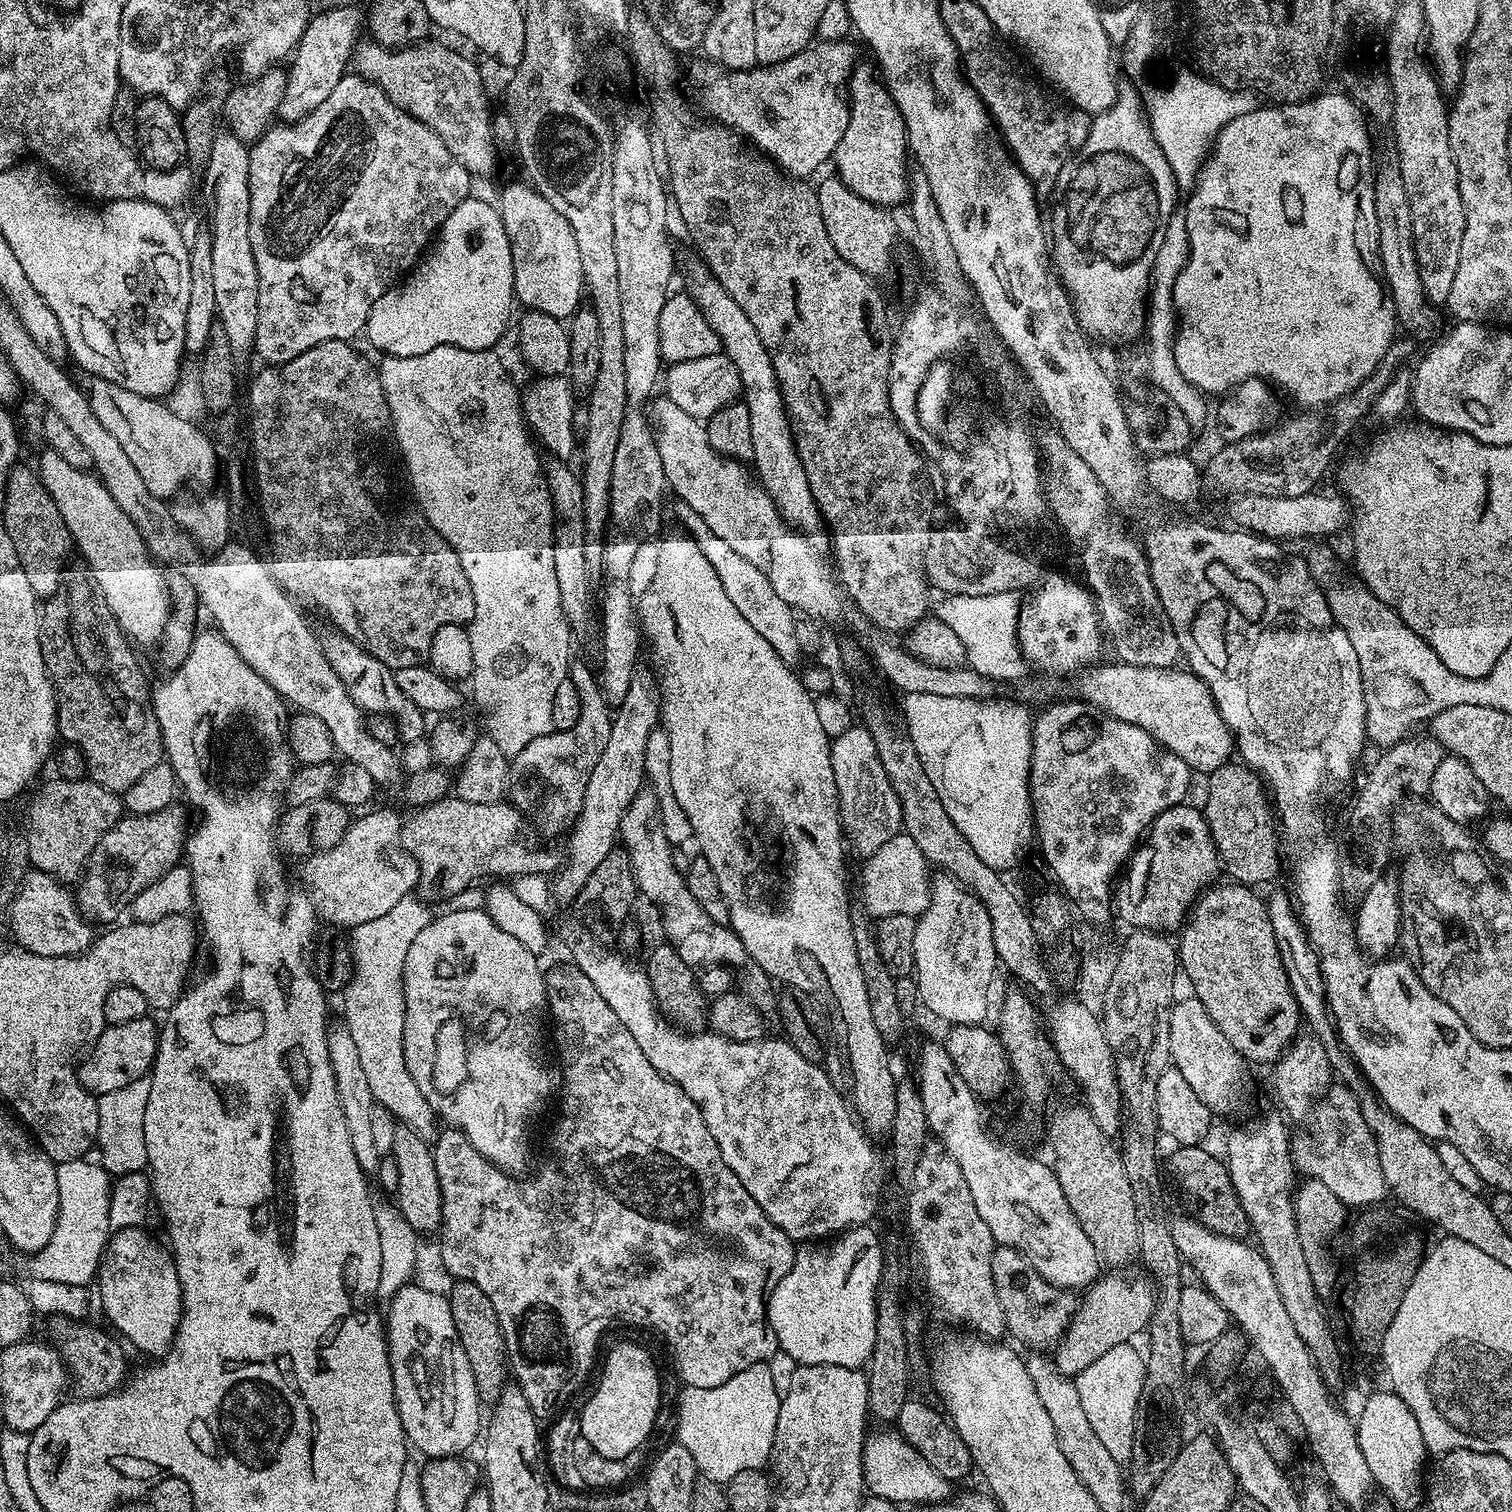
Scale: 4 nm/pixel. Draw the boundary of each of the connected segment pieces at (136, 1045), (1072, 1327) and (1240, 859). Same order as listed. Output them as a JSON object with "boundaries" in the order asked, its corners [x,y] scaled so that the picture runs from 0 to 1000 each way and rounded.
{"boundaries":[[[[97,671],[89,676],[69,679],[69,683],[52,704],[52,711],[57,722],[65,726],[75,721],[81,721],[81,718],[86,718],[86,716],[95,714],[100,710],[104,690],[104,677],[101,674],[100,671]]],[[[730,843],[716,855],[703,887],[697,892],[697,901],[702,909],[711,911],[724,901],[724,898],[737,895],[740,889],[750,886],[759,879],[765,863],[765,853],[763,847],[757,844]]],[[[813,504],[799,512],[798,517],[799,527],[795,531],[795,536],[809,576],[812,576],[814,581],[820,585],[833,586],[843,581],[847,569],[845,565],[845,548],[843,544],[839,524],[833,514],[822,505]]]]}

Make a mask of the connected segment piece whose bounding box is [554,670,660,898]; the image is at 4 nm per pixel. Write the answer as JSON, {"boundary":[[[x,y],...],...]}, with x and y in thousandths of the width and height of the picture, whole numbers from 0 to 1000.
{"boundary":[[[426,443],[421,444],[421,446],[419,447],[418,450],[417,451],[417,456],[414,456],[414,462],[409,466],[407,469],[406,473],[405,474],[405,482],[403,483],[403,491],[401,492],[401,496],[398,497],[398,501],[396,501],[396,507],[393,507],[393,509],[390,512],[390,517],[388,520],[388,528],[385,530],[385,536],[384,539],[381,540],[380,544],[378,546],[377,551],[378,550],[378,554],[376,556],[376,566],[374,563],[374,571],[370,575],[369,579],[367,580],[368,582],[366,582],[366,587],[368,591],[370,590],[373,593],[378,593],[378,594],[383,593],[385,586],[388,583],[388,581],[390,581],[390,578],[393,578],[393,575],[398,570],[398,567],[401,567],[401,565],[403,565],[405,561],[408,560],[409,554],[409,554],[409,544],[411,544],[411,540],[413,536],[417,532],[417,529],[425,523],[427,519],[427,514],[426,510],[426,500],[428,498],[429,489],[432,486],[433,483],[431,481],[435,481],[435,477],[437,475],[437,464],[435,462],[435,456],[433,454],[431,456],[431,452],[429,450],[429,447],[426,445]]]}

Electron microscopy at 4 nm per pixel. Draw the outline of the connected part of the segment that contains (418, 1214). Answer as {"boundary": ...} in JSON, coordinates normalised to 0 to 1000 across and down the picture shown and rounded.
{"boundary":[[[263,743],[261,747],[261,758],[258,763],[263,769],[263,787],[261,789],[261,796],[265,800],[266,806],[271,808],[276,816],[292,814],[292,784],[290,782],[290,774],[287,774],[286,757],[276,751],[274,747],[268,743]]]}

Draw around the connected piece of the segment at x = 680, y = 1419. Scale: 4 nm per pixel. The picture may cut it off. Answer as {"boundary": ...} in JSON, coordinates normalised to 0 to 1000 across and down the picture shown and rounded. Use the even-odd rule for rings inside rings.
{"boundary":[[[507,901],[485,909],[478,917],[453,917],[448,923],[446,947],[448,954],[459,962],[462,976],[480,980],[491,972],[505,972],[511,965],[512,946],[515,943],[516,923],[512,919]]]}

